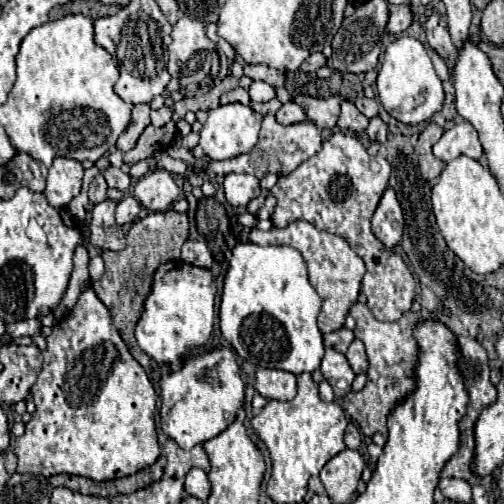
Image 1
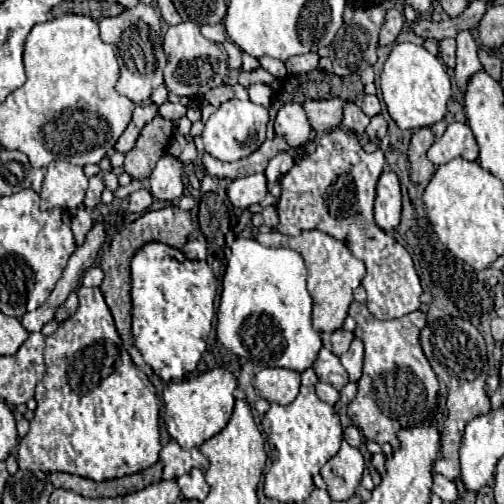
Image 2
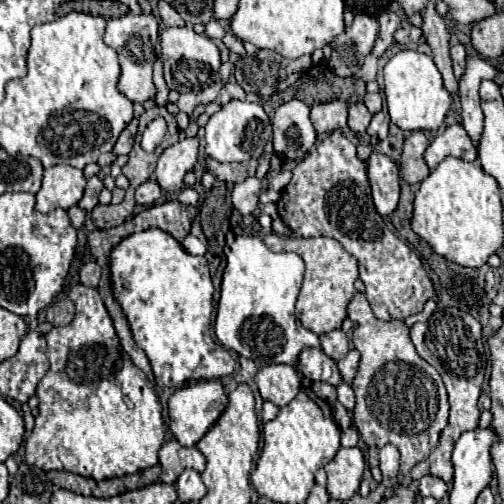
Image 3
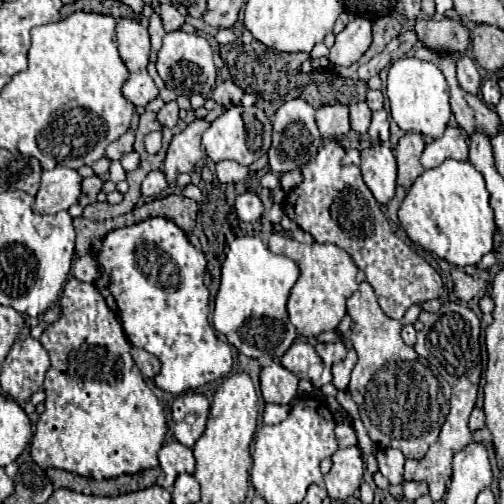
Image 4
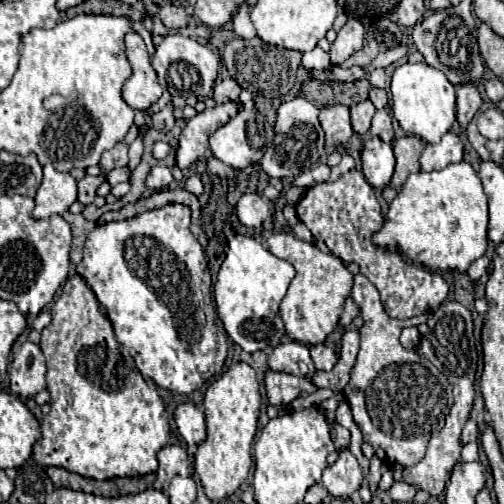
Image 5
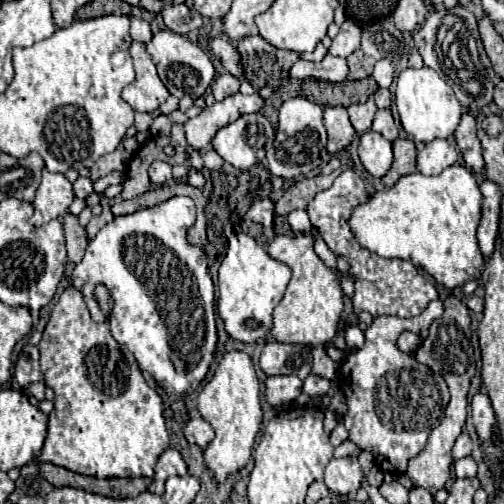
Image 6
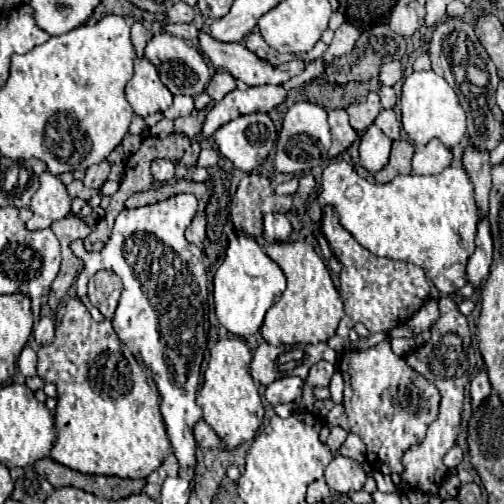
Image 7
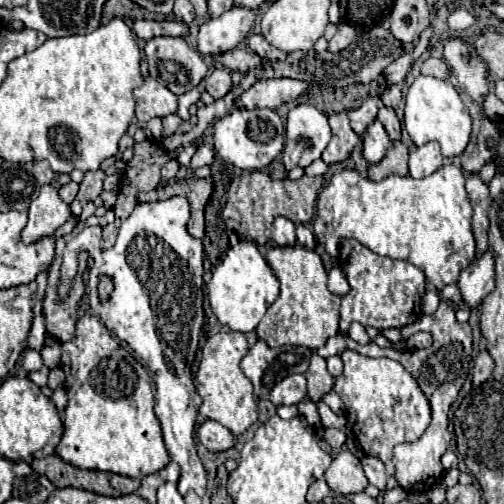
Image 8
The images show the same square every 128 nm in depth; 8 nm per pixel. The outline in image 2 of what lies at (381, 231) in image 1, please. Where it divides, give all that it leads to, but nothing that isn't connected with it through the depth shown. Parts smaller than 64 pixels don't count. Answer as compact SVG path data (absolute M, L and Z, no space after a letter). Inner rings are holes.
M384 172L376 188L374 220L384 232L392 232L400 224L402 204L400 204L400 182L394 172Z

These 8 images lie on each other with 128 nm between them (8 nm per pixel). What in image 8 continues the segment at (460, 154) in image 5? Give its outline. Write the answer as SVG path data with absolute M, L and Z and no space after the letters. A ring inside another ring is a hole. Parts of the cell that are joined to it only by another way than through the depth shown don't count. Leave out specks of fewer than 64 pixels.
M428 142L410 154L408 168L412 178L424 178L434 174L442 164L444 164L444 156L440 152L440 144Z

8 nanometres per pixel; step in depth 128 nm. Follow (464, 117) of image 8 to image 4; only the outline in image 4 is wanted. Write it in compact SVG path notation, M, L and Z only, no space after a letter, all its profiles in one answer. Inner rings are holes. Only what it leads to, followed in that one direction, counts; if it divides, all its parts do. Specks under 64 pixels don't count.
M404 56L400 60L394 60L388 70L386 94L388 94L392 118L404 132L420 132L432 138L440 138L444 134L452 110L448 104L446 78L434 62L418 60L414 56Z

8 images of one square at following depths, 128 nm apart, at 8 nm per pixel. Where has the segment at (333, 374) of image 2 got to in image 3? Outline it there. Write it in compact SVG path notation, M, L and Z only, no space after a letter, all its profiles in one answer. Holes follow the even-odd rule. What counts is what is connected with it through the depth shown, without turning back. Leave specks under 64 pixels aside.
M306 348L298 360L298 370L312 382L328 381L335 368L336 362L320 348Z

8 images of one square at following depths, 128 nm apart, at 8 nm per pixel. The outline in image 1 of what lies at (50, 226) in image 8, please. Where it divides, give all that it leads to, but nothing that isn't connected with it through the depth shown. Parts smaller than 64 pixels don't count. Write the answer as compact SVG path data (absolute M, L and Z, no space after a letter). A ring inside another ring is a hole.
M56 158L48 168L46 190L44 196L56 208L66 206L72 198L76 198L82 190L84 168L78 160L72 158Z

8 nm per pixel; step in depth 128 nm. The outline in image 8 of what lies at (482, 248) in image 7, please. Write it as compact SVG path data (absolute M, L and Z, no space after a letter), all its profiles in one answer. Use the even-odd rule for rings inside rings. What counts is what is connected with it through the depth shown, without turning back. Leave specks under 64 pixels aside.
M490 250L474 258L472 264L464 268L458 280L458 288L468 308L480 306L482 298L494 288L494 258Z

